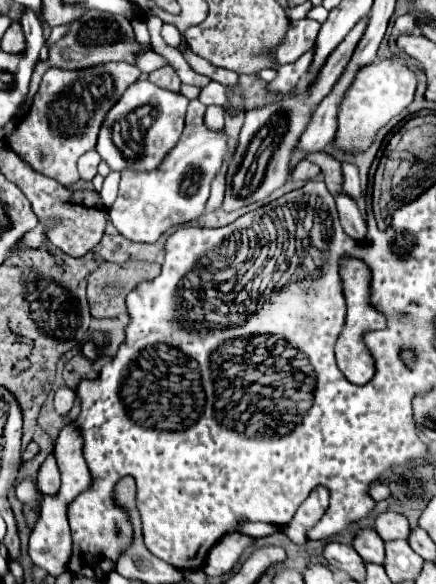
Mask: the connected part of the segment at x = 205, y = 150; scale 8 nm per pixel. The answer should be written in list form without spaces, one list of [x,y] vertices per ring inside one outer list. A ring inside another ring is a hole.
[[[192,100],[188,104],[188,112],[186,112],[186,126],[184,126],[184,132],[178,140],[178,144],[170,150],[170,154],[166,154],[166,158],[162,160],[162,164],[156,168],[156,170],[150,170],[150,172],[138,172],[138,170],[122,170],[122,180],[120,180],[120,192],[118,192],[118,198],[114,202],[114,206],[108,210],[108,218],[112,220],[112,224],[118,228],[118,232],[122,236],[126,236],[128,240],[132,242],[156,242],[170,226],[178,226],[178,224],[186,224],[190,220],[196,220],[202,212],[204,212],[204,204],[208,200],[208,194],[210,194],[210,180],[216,178],[218,170],[222,168],[224,164],[224,156],[228,152],[228,134],[226,130],[210,130],[206,124],[204,124],[204,104],[200,104],[198,100]],[[186,176],[198,176],[198,182],[196,182],[196,190],[184,190],[182,184],[184,184],[184,178]]]

